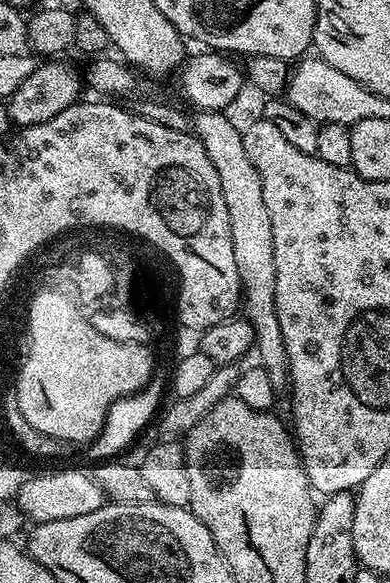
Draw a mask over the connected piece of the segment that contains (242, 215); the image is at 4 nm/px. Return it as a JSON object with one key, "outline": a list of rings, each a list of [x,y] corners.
{"outline":[[[205,110],[197,113],[194,118],[194,134],[199,138],[206,156],[210,156],[210,164],[214,164],[214,172],[218,172],[218,184],[222,184],[222,200],[226,200],[226,212],[230,216],[230,240],[234,244],[234,264],[236,275],[240,281],[242,295],[242,314],[255,328],[256,344],[254,354],[257,354],[259,365],[264,367],[270,380],[278,388],[288,386],[288,357],[286,344],[282,340],[282,327],[278,324],[278,312],[274,304],[274,232],[270,224],[270,212],[266,212],[266,200],[262,200],[262,180],[258,176],[258,168],[246,156],[246,148],[242,144],[242,133],[232,127],[232,122],[224,112]]]}

